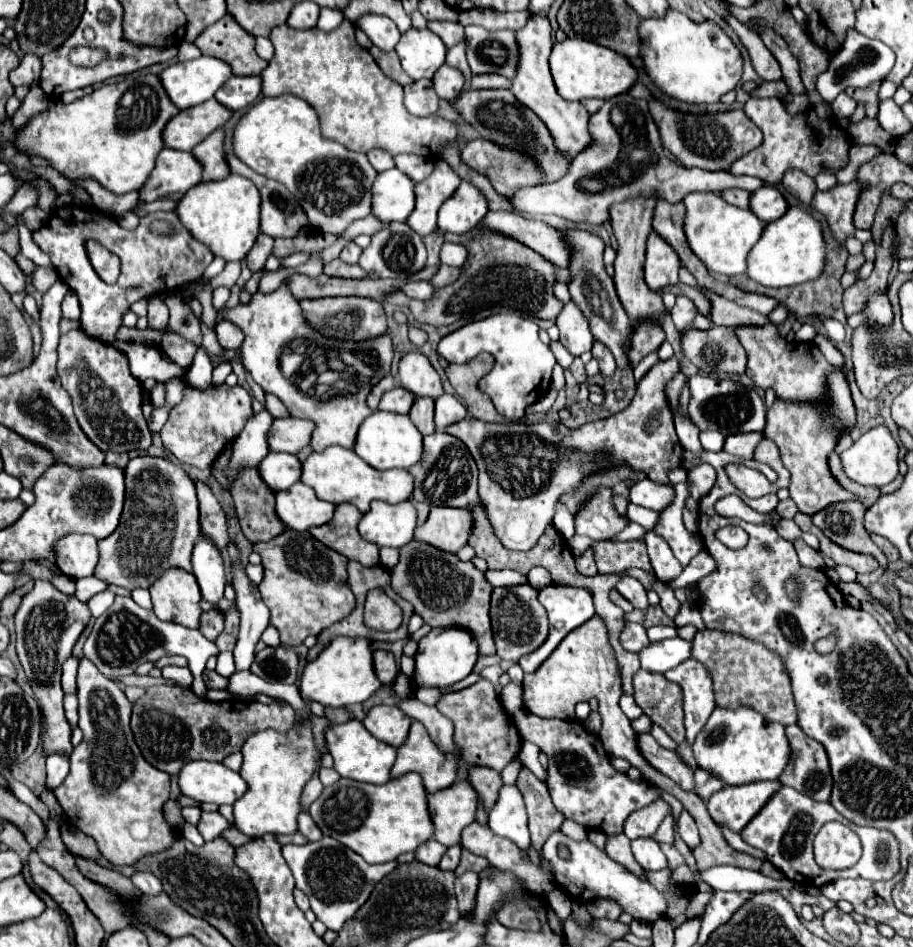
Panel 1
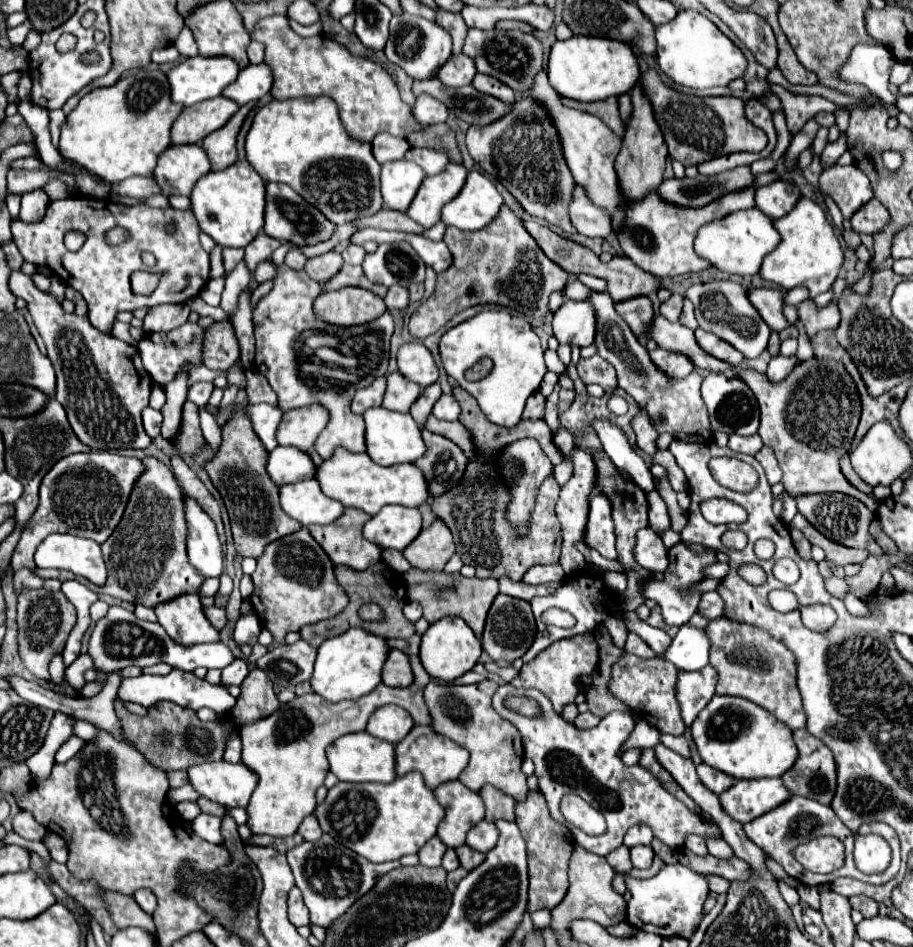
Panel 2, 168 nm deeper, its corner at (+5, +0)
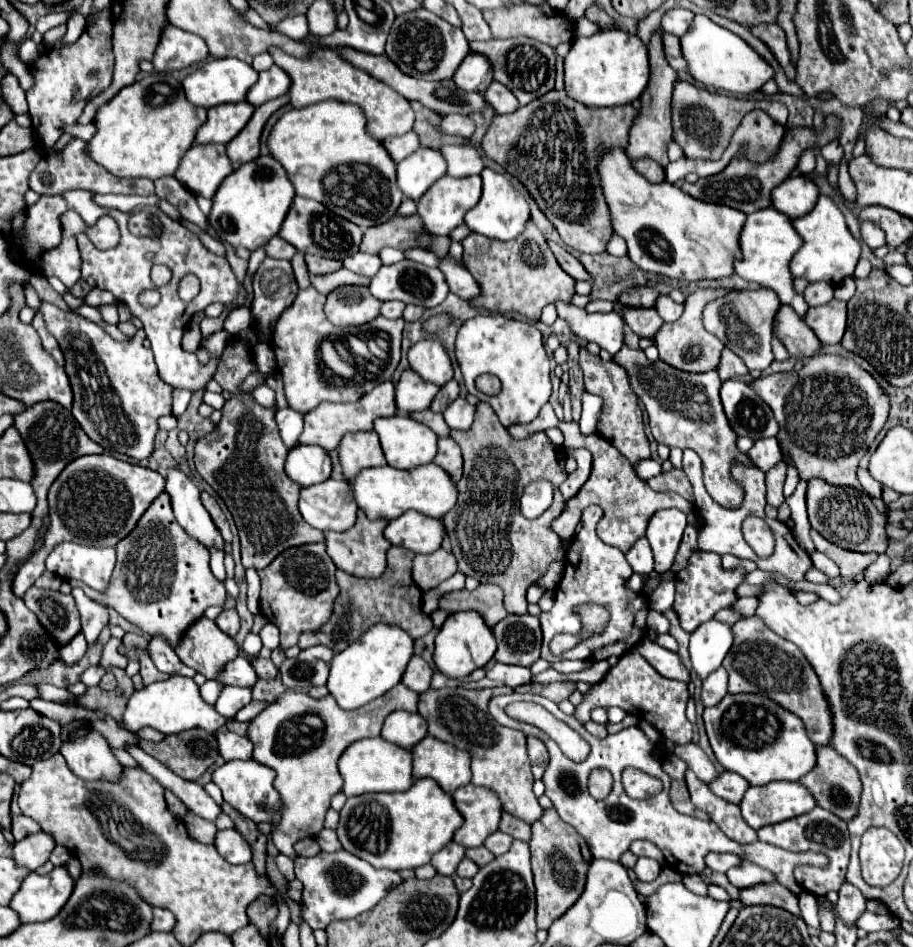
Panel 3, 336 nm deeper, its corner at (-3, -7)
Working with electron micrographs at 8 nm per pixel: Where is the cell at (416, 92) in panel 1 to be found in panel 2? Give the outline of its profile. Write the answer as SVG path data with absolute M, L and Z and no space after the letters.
M422 93L416 97L414 103L414 117L416 121L420 121L422 125L434 125L434 123L444 123L448 117L448 109L446 105L442 105L438 99L434 99L428 93Z

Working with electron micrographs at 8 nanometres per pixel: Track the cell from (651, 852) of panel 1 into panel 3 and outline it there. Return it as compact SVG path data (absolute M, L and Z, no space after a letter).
M638 858L636 866L634 866L634 874L642 882L652 882L658 876L658 872L660 872L660 864L652 858Z

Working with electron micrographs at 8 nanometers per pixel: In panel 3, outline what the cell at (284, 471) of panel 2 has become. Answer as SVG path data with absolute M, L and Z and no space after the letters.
M300 444L290 450L286 460L286 472L300 486L312 486L330 478L332 460L326 450Z

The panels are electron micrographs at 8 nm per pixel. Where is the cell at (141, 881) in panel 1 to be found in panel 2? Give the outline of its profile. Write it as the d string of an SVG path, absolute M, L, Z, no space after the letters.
M138 889L134 893L134 899L136 903L146 911L146 913L154 913L156 909L156 895L150 891L150 889Z

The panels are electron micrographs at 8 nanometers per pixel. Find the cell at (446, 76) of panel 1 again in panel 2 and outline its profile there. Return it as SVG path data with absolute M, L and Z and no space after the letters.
M458 55L458 57L450 57L446 61L446 65L442 65L442 69L438 71L436 77L442 81L444 87L456 89L456 87L470 85L474 75L476 75L474 63L466 55Z

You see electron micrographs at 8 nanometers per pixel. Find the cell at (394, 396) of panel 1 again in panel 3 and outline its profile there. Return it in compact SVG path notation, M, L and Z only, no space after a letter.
M406 368L396 384L396 406L400 414L428 410L440 386L424 380L412 368Z

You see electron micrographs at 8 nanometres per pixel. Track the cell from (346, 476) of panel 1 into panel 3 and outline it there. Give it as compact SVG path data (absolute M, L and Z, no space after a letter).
M430 462L426 466L420 466L418 470L394 470L392 466L380 466L380 468L366 468L350 482L354 488L354 498L358 500L358 508L366 512L370 518L388 518L394 520L402 516L406 510L418 510L426 516L442 518L446 512L452 510L452 506L458 500L458 488L452 476L440 468L438 464Z

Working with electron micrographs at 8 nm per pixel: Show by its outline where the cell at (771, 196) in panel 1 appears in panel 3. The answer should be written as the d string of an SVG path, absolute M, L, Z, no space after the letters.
M790 176L778 188L774 188L772 206L794 220L802 214L808 214L818 196L818 186L808 176Z

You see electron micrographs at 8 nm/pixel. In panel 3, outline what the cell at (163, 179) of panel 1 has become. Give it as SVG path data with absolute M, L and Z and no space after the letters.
M194 144L186 156L182 158L178 170L176 170L176 180L182 182L190 192L200 194L204 198L212 198L222 184L222 180L234 170L232 162L226 154L224 144L216 144L218 158L208 160L204 154L202 144Z

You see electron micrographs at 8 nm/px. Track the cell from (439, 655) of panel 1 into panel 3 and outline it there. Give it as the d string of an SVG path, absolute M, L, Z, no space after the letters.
M476 610L468 612L454 612L446 618L442 624L438 636L436 636L436 652L434 662L440 668L442 674L450 678L464 678L476 668L482 668L488 664L488 660L496 652L496 638L492 634L492 628L486 624L484 616Z

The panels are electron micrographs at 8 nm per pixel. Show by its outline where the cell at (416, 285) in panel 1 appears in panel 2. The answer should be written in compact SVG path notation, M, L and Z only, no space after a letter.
M394 285L394 287L388 289L388 295L386 295L384 303L386 303L388 309L406 309L408 307L408 299L410 299L408 289L400 287L400 285Z

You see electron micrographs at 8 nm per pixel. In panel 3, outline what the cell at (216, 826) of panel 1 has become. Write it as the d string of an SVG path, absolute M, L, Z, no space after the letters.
M220 830L216 834L216 848L230 864L246 864L252 860L250 844L236 830Z

